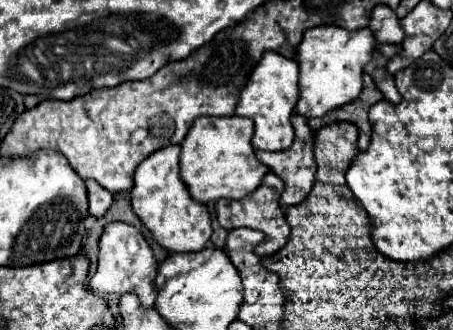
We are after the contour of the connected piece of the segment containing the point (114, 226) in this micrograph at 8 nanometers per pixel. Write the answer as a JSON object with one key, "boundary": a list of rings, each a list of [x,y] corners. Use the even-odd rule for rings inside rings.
{"boundary":[[[110,223],[100,239],[100,253],[98,253],[98,271],[90,281],[92,291],[100,293],[136,293],[140,299],[140,305],[144,309],[152,307],[156,301],[156,289],[154,279],[158,273],[158,263],[154,259],[154,253],[150,245],[146,243],[144,235],[128,225],[128,223]]]}

